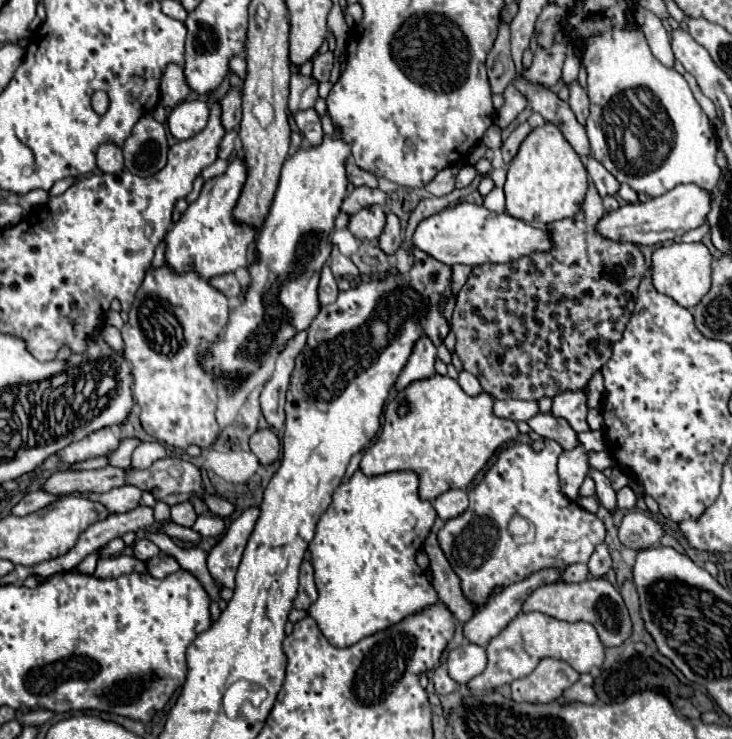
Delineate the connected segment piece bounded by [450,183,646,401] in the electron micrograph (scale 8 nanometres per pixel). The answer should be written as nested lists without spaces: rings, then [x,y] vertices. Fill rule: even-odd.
[[[588,183],[582,209],[572,219],[560,219],[548,225],[554,235],[554,247],[550,251],[526,255],[514,263],[472,267],[468,281],[458,293],[450,325],[456,333],[456,353],[462,367],[472,373],[494,399],[538,401],[542,397],[554,397],[564,389],[584,389],[594,371],[610,359],[612,345],[622,337],[634,311],[646,265],[644,255],[634,243],[614,243],[596,233],[594,227],[602,215],[606,215],[602,197],[594,183]]]

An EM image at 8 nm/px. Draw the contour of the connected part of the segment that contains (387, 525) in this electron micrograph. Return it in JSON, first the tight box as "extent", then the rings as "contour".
{"extent":[308,471,438,647],"contour":[[[354,471],[350,481],[342,483],[332,497],[330,507],[322,513],[316,535],[308,545],[310,561],[314,567],[314,579],[318,587],[318,599],[308,609],[316,619],[322,635],[336,647],[350,647],[360,639],[402,621],[410,613],[418,613],[424,607],[438,601],[438,595],[424,571],[416,565],[416,553],[424,537],[436,519],[436,511],[430,501],[418,497],[418,475],[414,471],[394,471],[384,475],[364,475]]]}

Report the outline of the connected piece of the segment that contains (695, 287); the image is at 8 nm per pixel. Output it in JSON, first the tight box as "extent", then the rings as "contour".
{"extent":[652,241,712,309],"contour":[[[672,241],[668,245],[660,245],[652,255],[654,287],[660,293],[672,297],[678,305],[692,309],[700,303],[700,299],[710,289],[710,273],[712,273],[710,263],[712,263],[712,255],[704,243],[676,243],[676,241]]]}

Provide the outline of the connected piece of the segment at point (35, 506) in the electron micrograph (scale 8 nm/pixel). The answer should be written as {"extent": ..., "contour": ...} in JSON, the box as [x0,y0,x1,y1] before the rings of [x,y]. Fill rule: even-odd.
{"extent":[10,491,58,515],"contour":[[[28,491],[28,493],[22,497],[22,501],[12,507],[10,513],[14,513],[14,515],[28,515],[28,513],[32,513],[32,511],[38,511],[38,509],[46,507],[48,503],[52,503],[52,501],[56,501],[56,499],[58,499],[58,497],[54,497],[54,495],[46,493],[46,491]]]}

